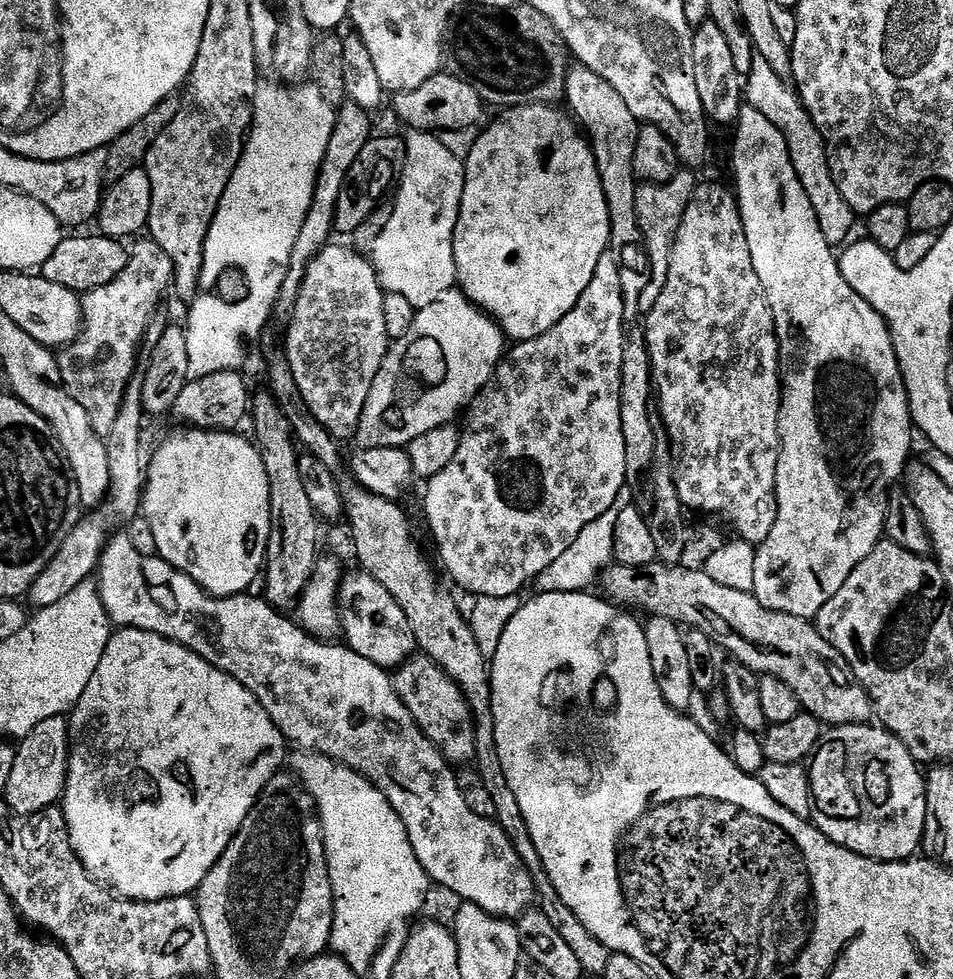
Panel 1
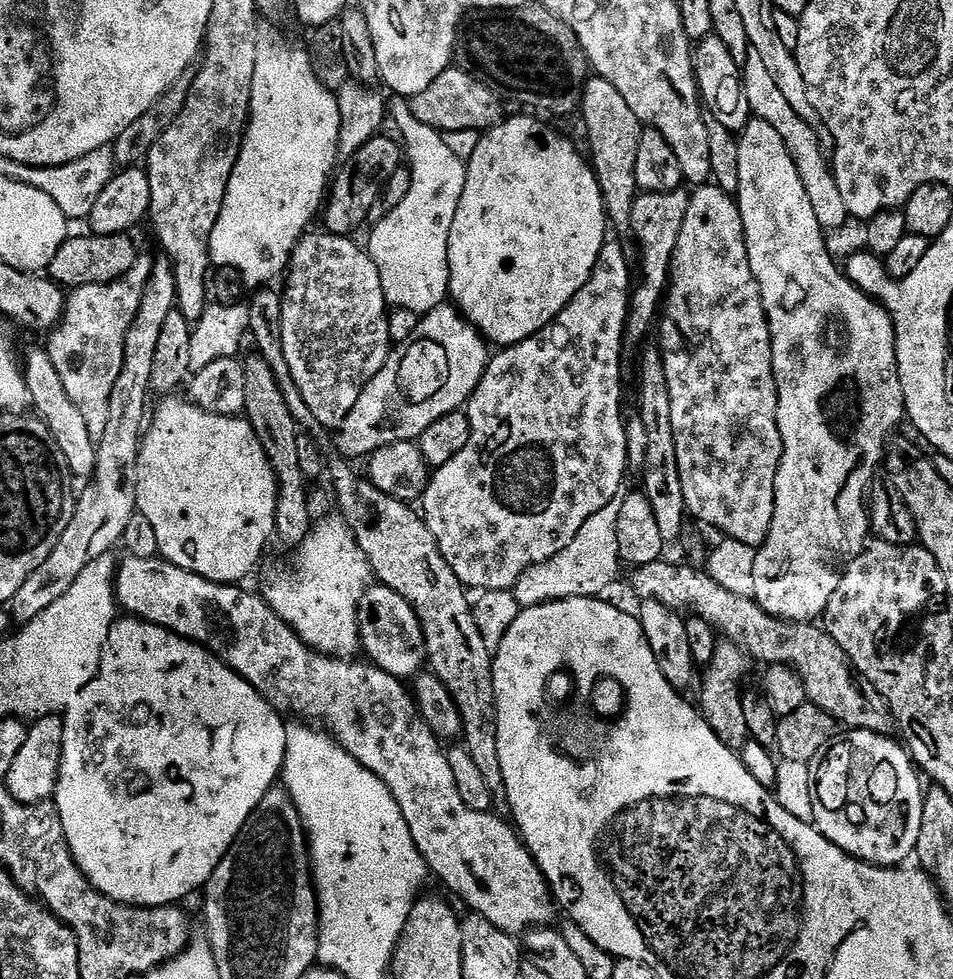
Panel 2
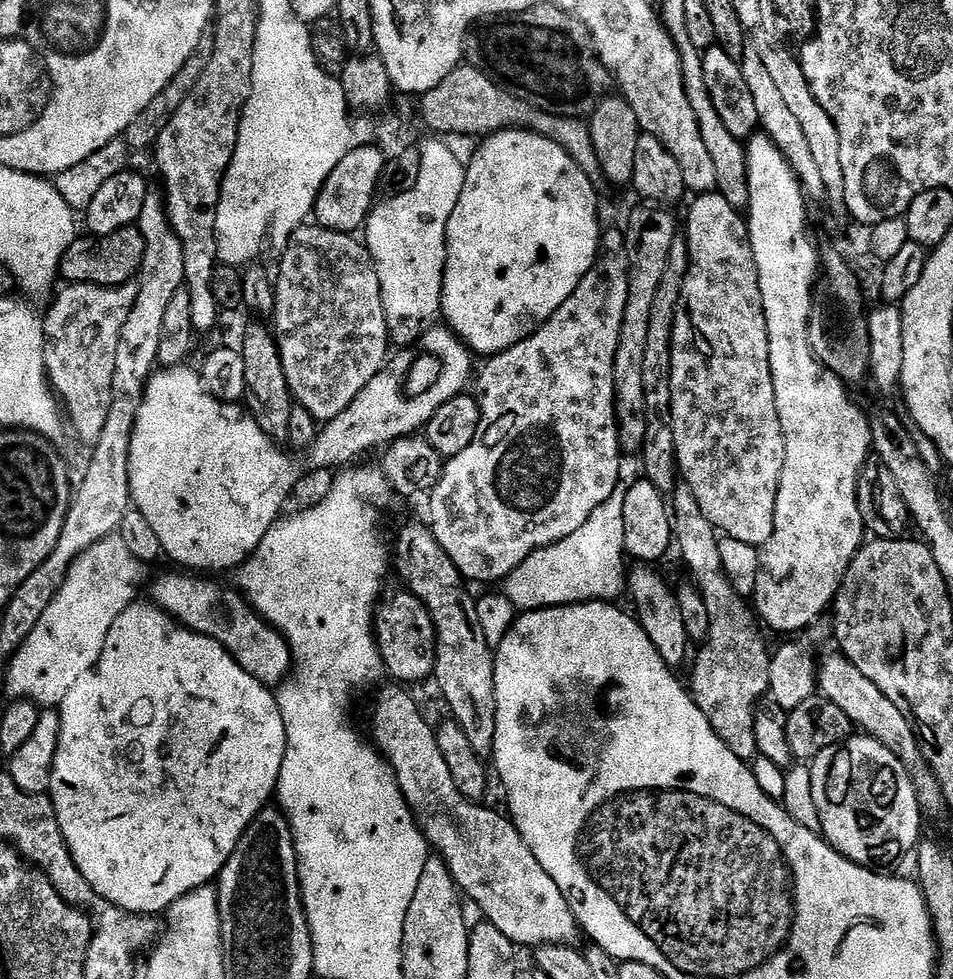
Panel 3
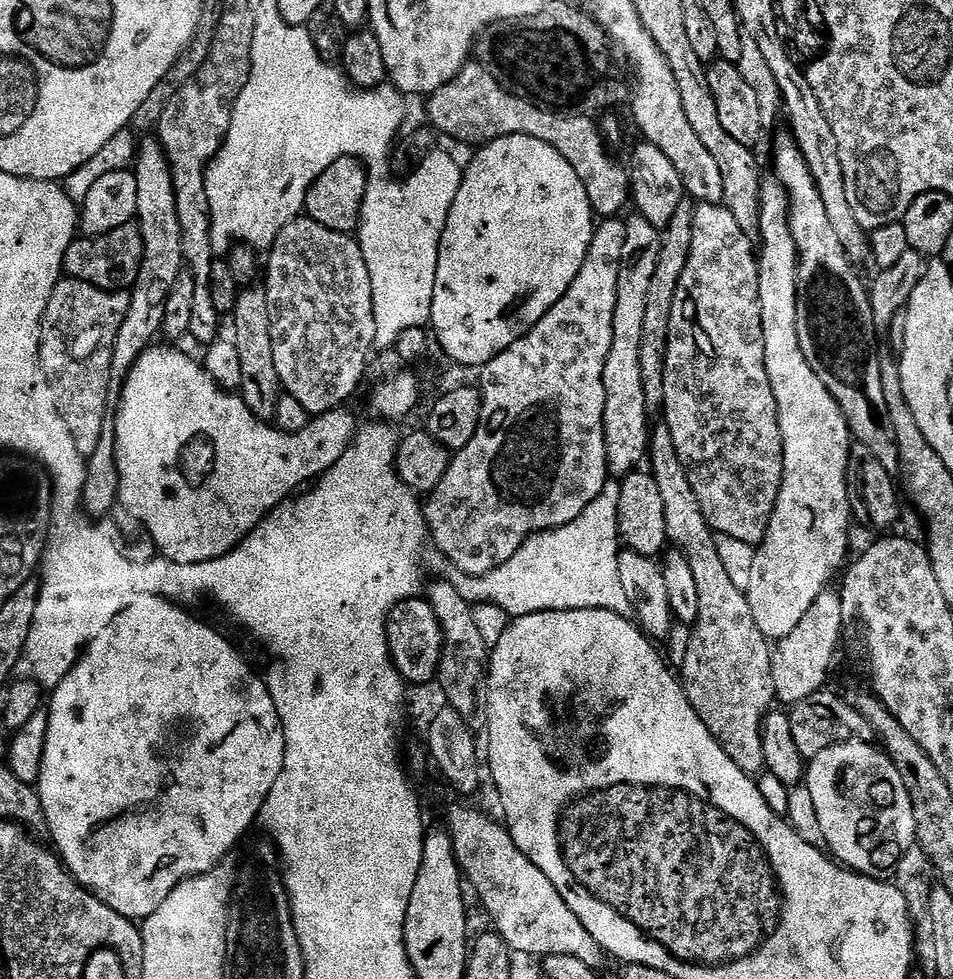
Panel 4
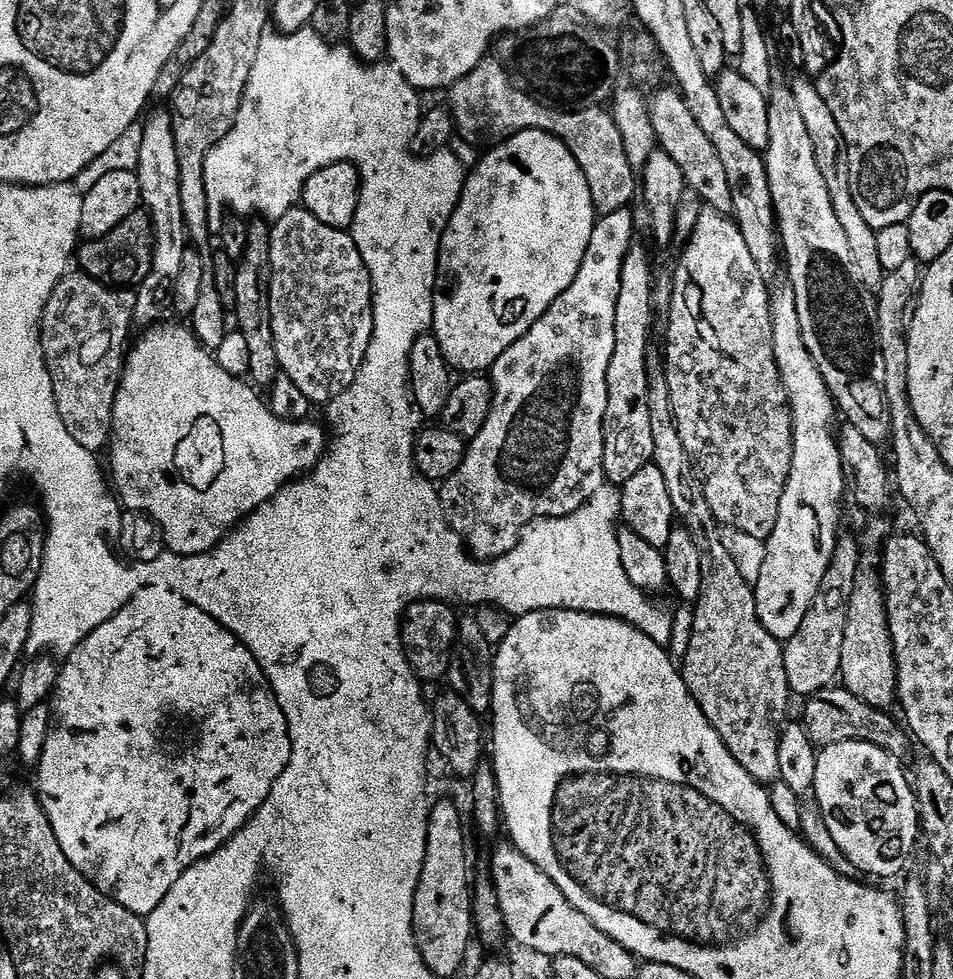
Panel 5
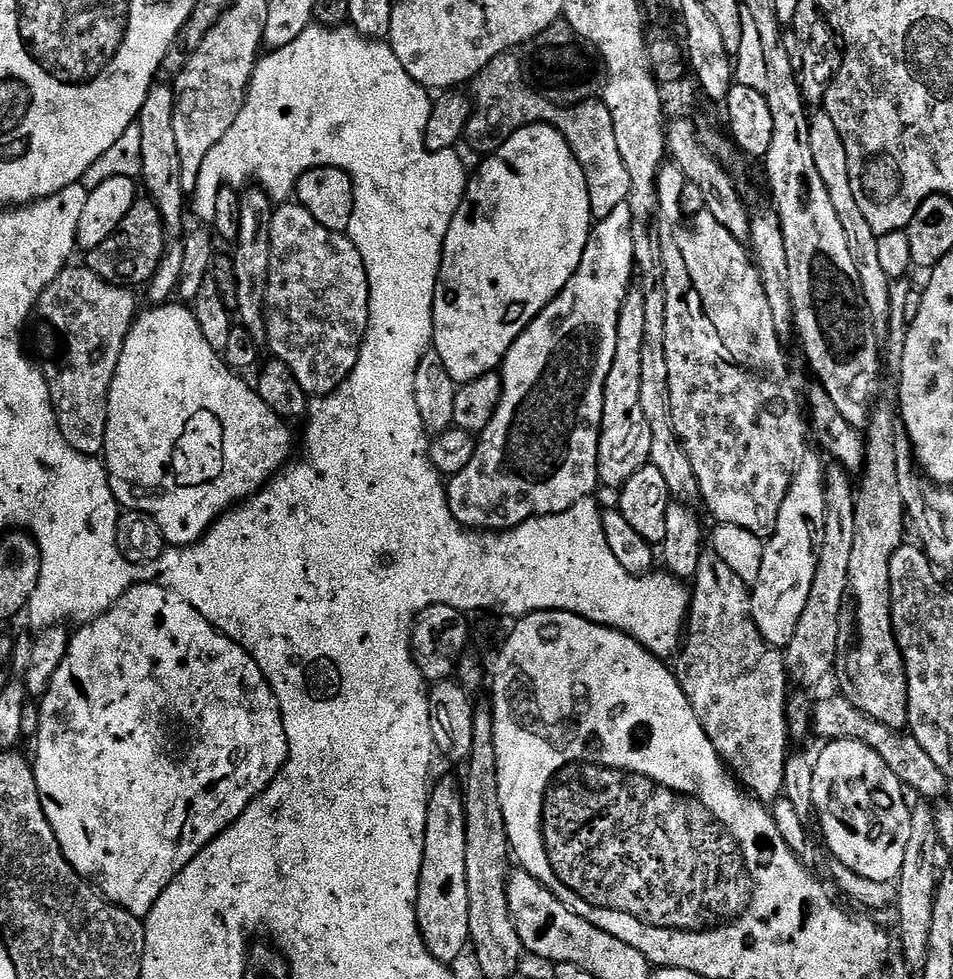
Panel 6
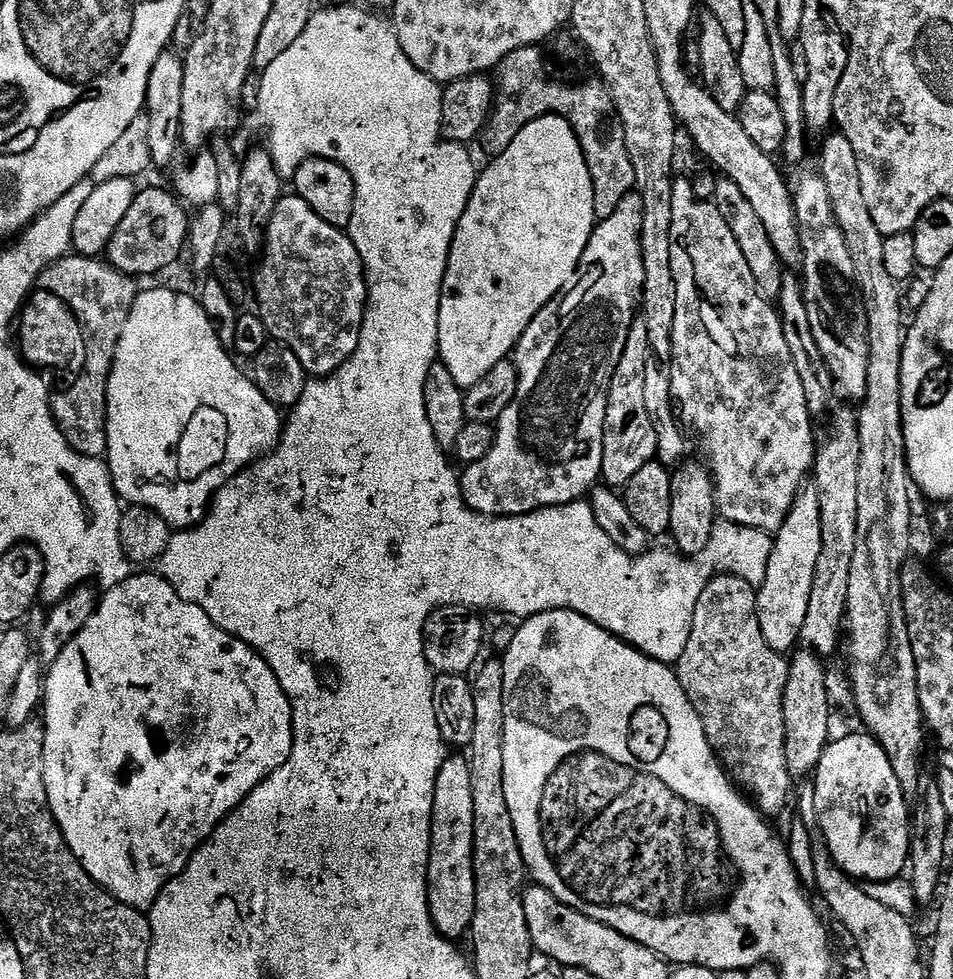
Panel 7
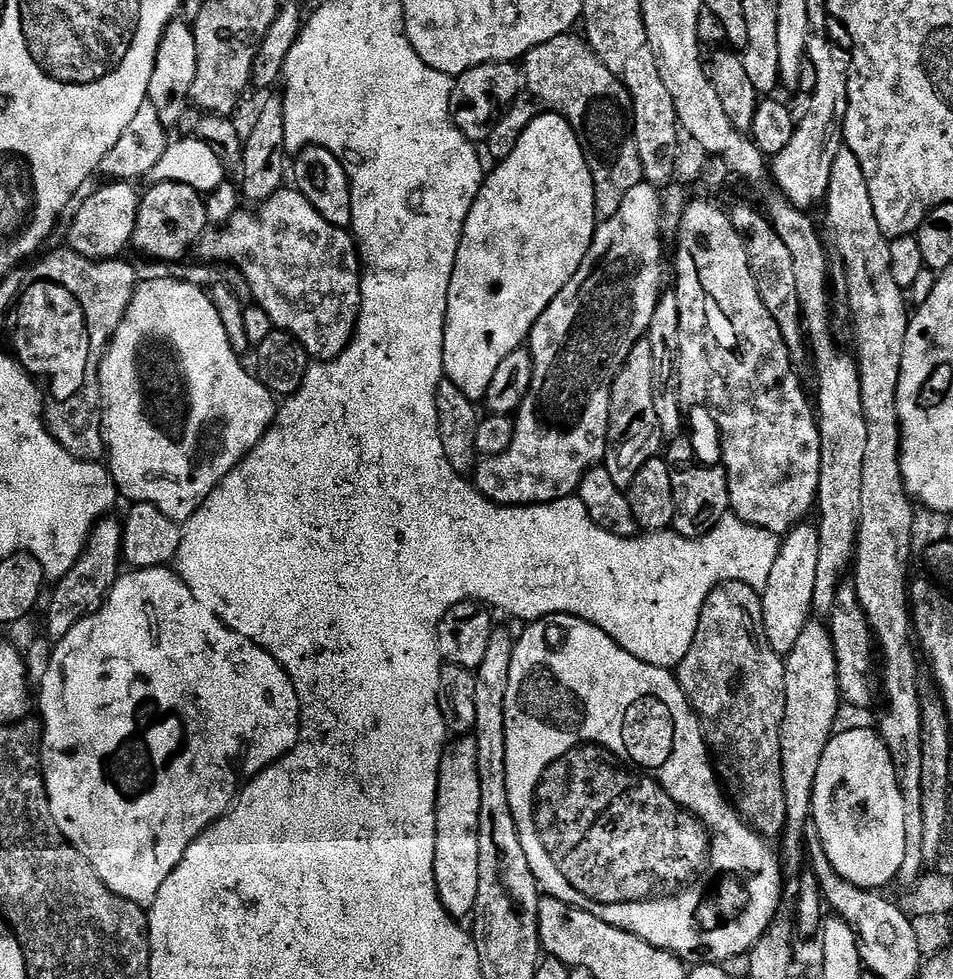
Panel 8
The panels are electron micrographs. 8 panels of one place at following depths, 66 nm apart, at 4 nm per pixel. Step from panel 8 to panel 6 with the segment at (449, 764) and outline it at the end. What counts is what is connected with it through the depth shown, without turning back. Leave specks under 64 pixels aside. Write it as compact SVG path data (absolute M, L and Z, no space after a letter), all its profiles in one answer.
M452 780L435 781L428 798L426 818L426 846L420 871L420 890L417 916L432 955L445 962L453 962L470 944L470 890L466 872L468 834L464 794L459 783Z

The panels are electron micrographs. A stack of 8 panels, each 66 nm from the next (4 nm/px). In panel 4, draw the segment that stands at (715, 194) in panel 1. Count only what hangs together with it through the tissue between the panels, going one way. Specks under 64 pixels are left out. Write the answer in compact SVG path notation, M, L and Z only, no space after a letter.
M697 203L694 214L693 245L690 246L689 261L681 276L677 288L676 301L673 304L674 314L668 339L668 358L664 375L663 415L668 415L666 426L674 438L676 451L688 469L688 477L694 486L694 494L698 494L698 502L702 502L702 510L706 514L708 524L713 532L721 537L738 538L738 542L746 542L753 546L760 545L766 538L772 515L778 502L778 494L784 477L784 435L780 429L780 410L776 405L774 390L770 384L770 374L766 368L766 346L764 345L764 323L762 322L762 302L760 301L760 261L753 237L738 226L738 218L730 214L723 204Z

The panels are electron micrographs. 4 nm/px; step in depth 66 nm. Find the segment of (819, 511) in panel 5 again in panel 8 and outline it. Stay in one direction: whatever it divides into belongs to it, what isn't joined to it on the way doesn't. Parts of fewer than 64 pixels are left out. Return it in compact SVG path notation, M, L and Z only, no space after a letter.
M801 522L783 537L780 545L780 553L774 562L774 570L770 570L770 582L762 586L762 599L764 601L764 629L770 646L782 658L794 650L794 642L798 642L804 627L810 623L813 615L812 599L814 598L814 577L818 571L818 542L820 541L820 529Z

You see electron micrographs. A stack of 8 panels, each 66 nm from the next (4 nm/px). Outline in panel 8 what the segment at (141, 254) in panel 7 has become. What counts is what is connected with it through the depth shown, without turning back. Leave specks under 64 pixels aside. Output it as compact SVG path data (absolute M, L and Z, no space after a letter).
M176 181L153 184L148 190L148 193L140 196L140 210L136 213L131 247L156 260L180 260L191 248L193 251L209 225L205 197L194 187Z

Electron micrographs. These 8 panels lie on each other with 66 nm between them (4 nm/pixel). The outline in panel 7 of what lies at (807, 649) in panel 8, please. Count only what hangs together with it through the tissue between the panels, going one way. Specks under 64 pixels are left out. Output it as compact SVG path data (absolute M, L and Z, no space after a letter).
M811 650L803 651L797 651L791 657L784 695L786 762L793 778L808 778L815 773L818 762L830 743L828 723L832 720L832 704L828 701L828 676L824 673L825 661Z

